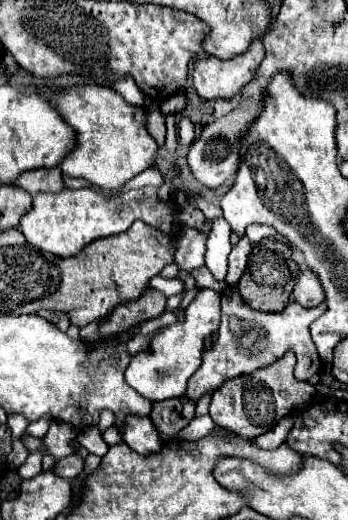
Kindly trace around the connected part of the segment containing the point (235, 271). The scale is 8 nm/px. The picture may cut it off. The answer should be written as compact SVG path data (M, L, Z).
M242 237L230 251L228 255L228 275L226 275L226 283L228 285L236 285L238 279L242 277L246 265L248 265L248 255L252 251L252 243L248 241L248 237Z

